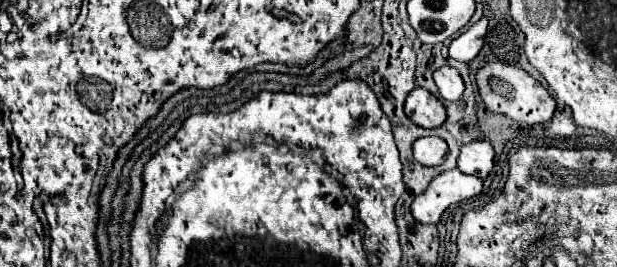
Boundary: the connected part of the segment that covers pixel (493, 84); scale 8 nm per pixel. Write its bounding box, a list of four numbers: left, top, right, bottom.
[476,62,556,124]

